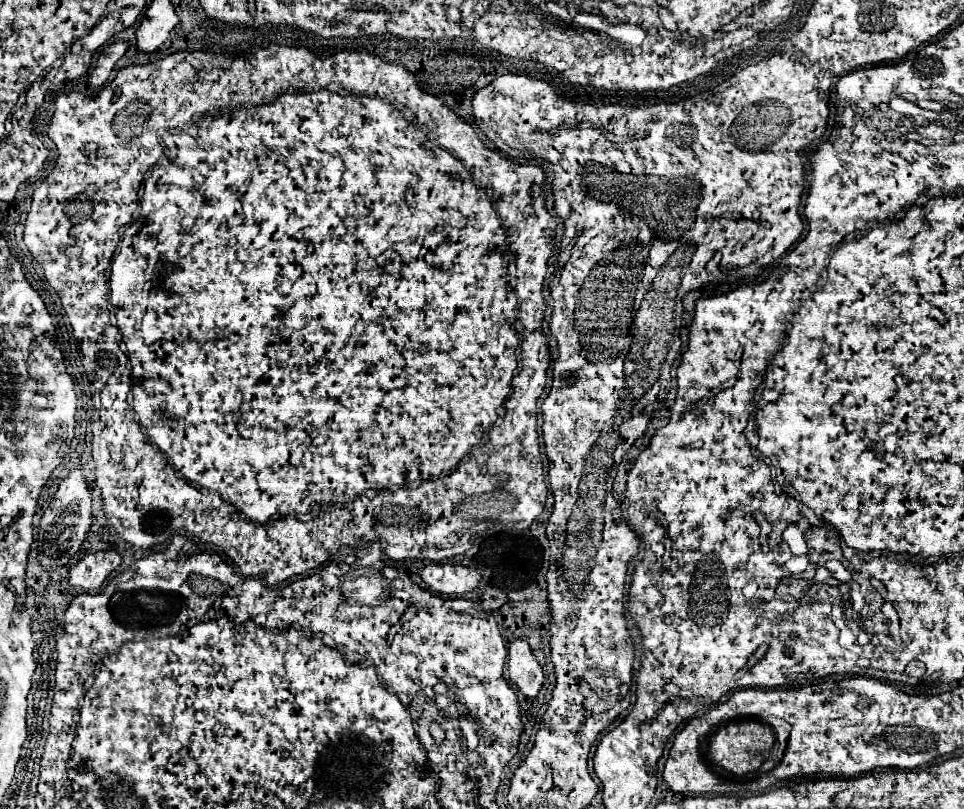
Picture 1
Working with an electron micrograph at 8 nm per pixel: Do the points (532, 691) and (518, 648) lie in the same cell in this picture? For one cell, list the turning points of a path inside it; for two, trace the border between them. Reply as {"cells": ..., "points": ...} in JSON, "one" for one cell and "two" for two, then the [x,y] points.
{"cells":"one","points":[[525,670]]}

